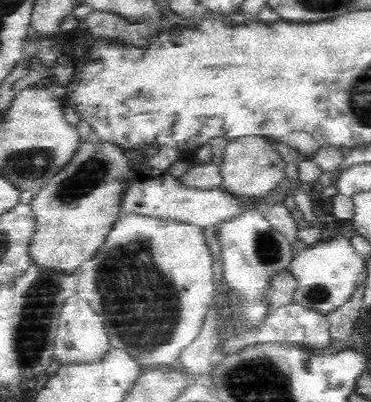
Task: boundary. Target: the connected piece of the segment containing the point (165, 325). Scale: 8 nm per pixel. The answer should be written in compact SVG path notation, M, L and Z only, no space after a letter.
M137 213L124 214L112 226L111 232L106 236L105 242L93 258L87 259L80 268L78 294L93 307L97 314L101 314L105 329L110 338L110 346L129 351L144 364L144 367L171 366L180 356L180 352L191 344L200 332L201 323L209 304L213 302L215 294L215 278L213 278L213 257L209 246L205 243L204 228L191 223L179 222L175 219L155 217L155 215L142 215Z

